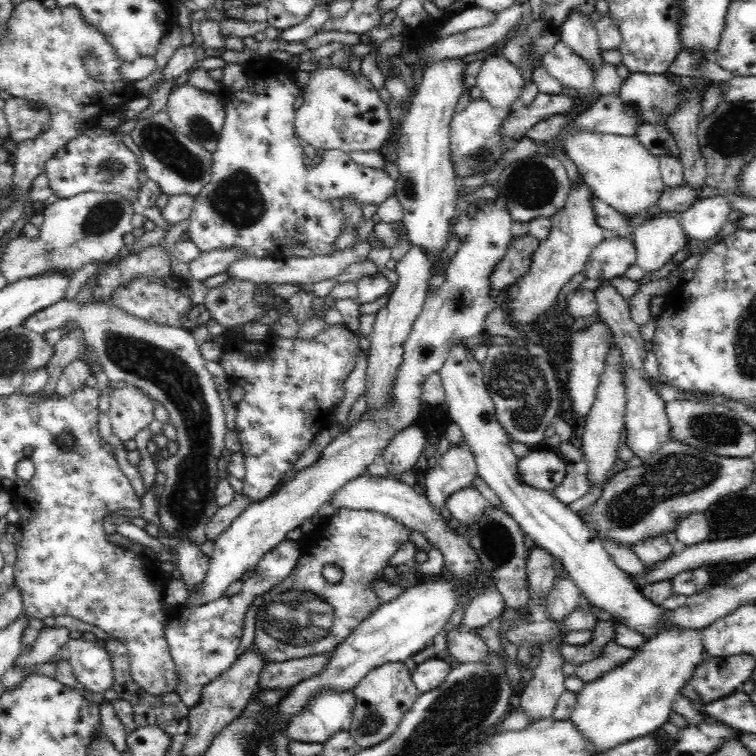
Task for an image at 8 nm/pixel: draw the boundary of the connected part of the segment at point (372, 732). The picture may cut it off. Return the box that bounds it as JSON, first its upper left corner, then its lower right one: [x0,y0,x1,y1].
[348,662,421,749]

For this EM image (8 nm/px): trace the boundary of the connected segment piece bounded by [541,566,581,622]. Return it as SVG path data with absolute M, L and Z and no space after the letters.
M562 566L562 572L555 578L549 594L544 598L544 616L541 619L553 622L566 622L566 618L578 606L578 597L581 593L576 583L570 579L567 570Z

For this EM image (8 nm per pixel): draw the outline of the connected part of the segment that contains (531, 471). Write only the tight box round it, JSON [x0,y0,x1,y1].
[516,448,569,491]

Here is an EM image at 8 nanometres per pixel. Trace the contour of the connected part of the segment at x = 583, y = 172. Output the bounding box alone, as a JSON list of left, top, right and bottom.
[564,132,665,220]

